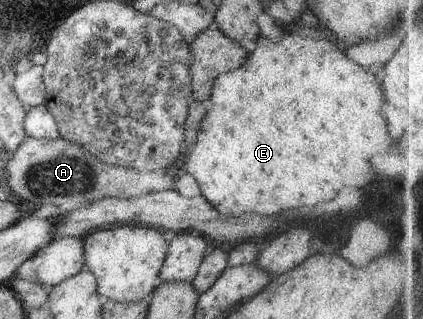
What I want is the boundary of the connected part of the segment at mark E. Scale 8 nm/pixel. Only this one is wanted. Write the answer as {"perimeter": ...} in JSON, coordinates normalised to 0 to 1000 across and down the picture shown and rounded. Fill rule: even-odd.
{"perimeter":[[[697,91],[676,94],[662,129],[645,135],[631,119],[610,116],[608,150],[589,163],[582,194],[546,229],[525,229],[506,254],[501,301],[492,317],[489,351],[473,379],[473,401],[456,464],[442,470],[430,527],[466,564],[480,621],[499,639],[520,674],[551,677],[556,683],[574,671],[603,671],[615,677],[645,677],[645,671],[683,665],[693,652],[745,646],[749,636],[771,636],[787,627],[809,589],[853,589],[882,571],[882,542],[872,520],[872,489],[891,476],[915,476],[924,458],[924,433],[915,420],[915,389],[896,351],[905,320],[901,288],[901,226],[868,219],[858,226],[853,207],[825,188],[813,169],[811,144],[775,132],[764,110],[730,110],[730,97]]]}

